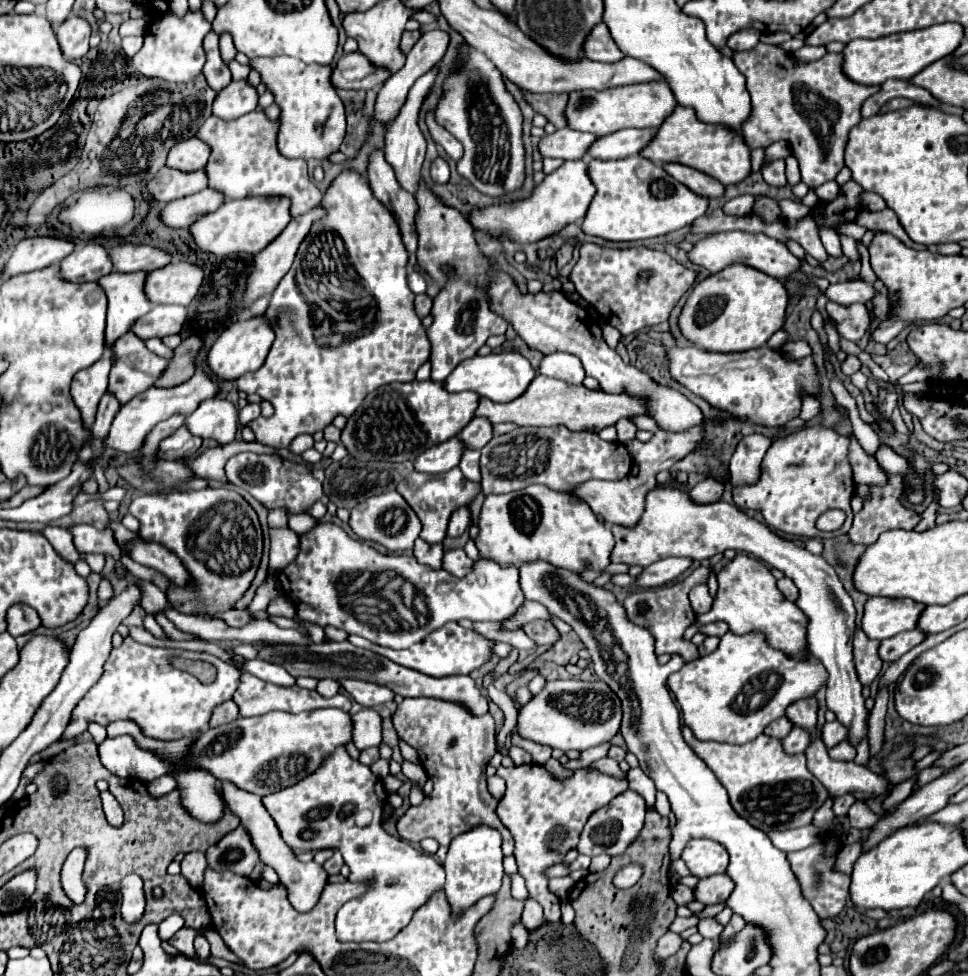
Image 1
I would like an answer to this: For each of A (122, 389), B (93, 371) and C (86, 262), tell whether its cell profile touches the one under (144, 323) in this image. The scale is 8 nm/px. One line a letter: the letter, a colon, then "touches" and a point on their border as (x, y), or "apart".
A: touches (137, 335)
B: apart
C: apart

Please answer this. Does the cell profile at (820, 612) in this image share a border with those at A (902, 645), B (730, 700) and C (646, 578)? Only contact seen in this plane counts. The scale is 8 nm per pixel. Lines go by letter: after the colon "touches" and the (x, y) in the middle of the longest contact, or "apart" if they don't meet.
A: apart
B: touches (823, 667)
C: touches (670, 557)

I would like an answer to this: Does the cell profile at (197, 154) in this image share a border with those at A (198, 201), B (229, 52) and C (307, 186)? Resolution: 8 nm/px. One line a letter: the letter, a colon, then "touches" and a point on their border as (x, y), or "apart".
A: apart
B: apart
C: touches (208, 146)

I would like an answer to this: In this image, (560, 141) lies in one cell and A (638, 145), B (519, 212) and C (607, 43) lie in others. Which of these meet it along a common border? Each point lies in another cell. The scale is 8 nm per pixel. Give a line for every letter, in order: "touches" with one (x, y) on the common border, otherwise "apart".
A: touches (591, 145)
B: touches (575, 160)
C: apart

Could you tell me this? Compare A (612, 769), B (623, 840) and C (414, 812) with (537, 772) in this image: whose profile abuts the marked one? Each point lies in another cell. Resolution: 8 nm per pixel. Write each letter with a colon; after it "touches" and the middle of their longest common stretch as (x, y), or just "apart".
A: touches (606, 773)
B: touches (595, 811)
C: touches (505, 827)

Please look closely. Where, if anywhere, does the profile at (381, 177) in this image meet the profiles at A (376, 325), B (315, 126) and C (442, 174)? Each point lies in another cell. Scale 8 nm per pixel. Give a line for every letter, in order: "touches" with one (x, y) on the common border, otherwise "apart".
A: touches (390, 212)
B: apart
C: apart

